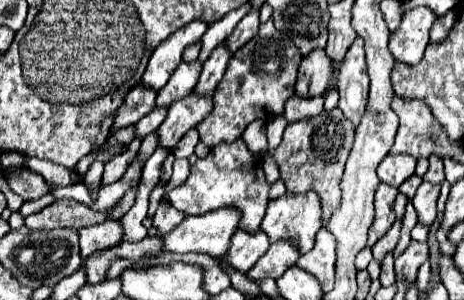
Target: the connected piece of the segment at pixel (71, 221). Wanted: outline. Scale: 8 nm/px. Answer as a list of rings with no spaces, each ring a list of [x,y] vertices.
[[[60,199],[40,213],[34,213],[26,217],[26,227],[36,231],[36,229],[56,229],[56,227],[72,227],[72,229],[82,229],[88,225],[98,225],[110,217],[114,207],[104,209],[104,211],[92,211],[90,207],[74,201],[74,199]]]

